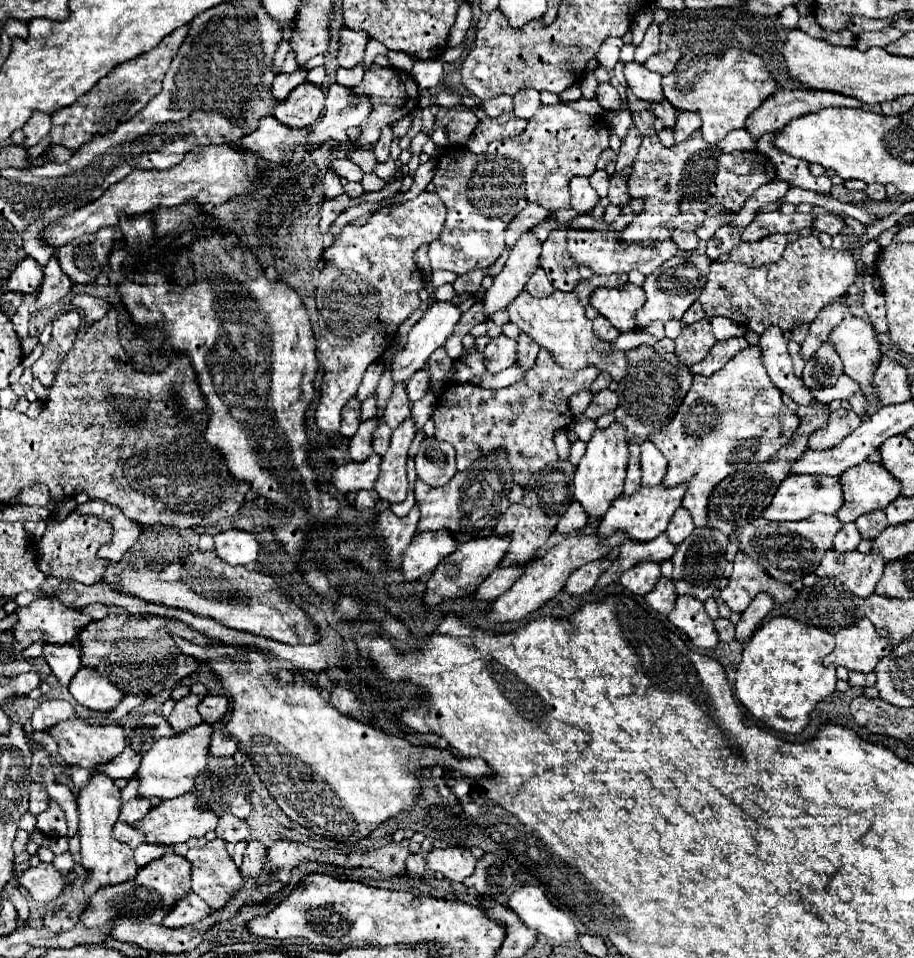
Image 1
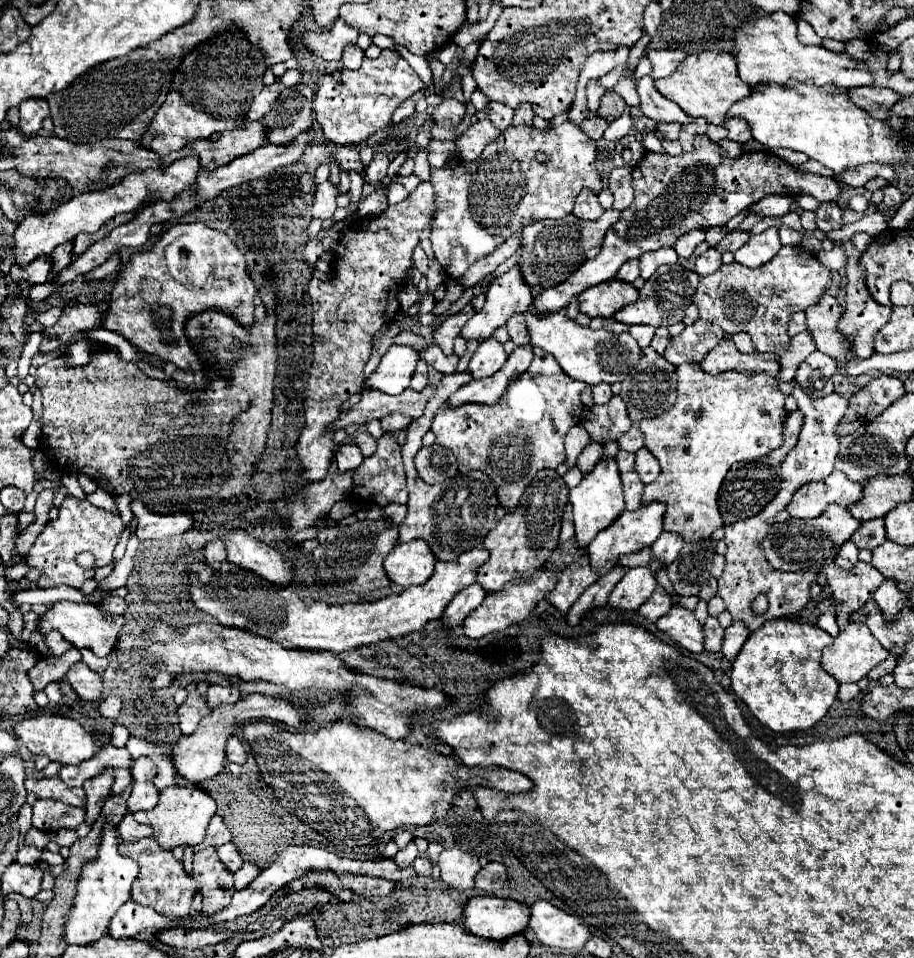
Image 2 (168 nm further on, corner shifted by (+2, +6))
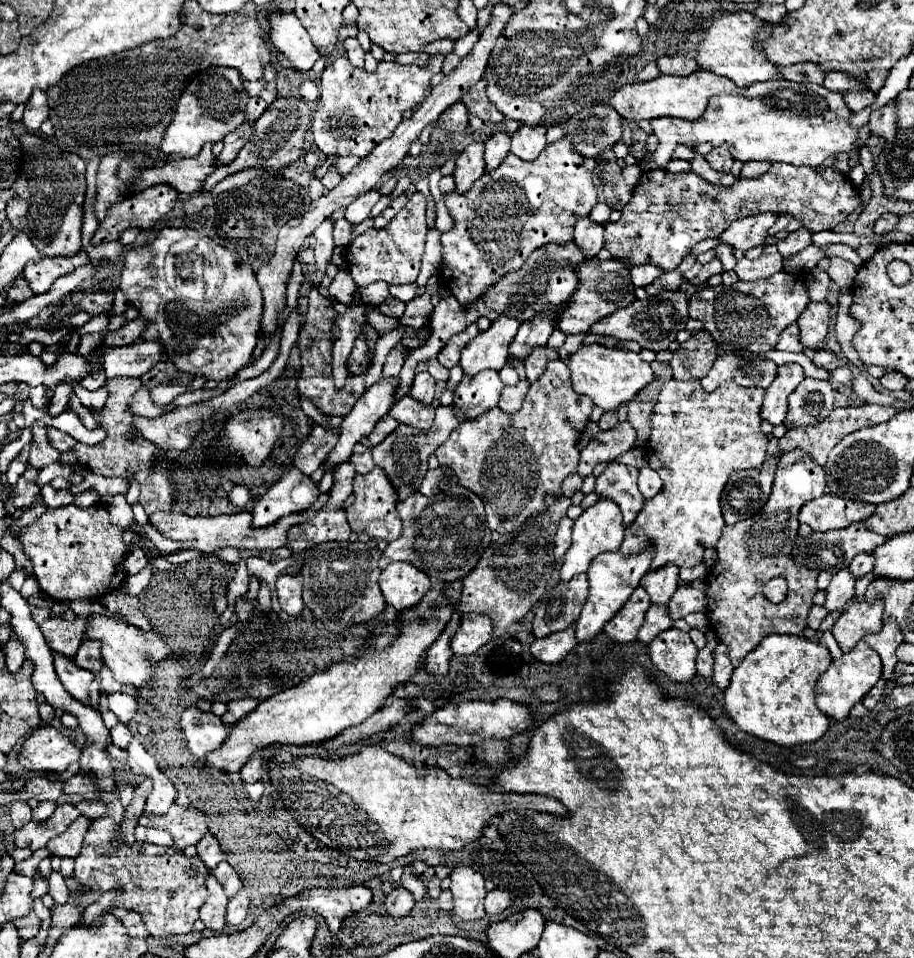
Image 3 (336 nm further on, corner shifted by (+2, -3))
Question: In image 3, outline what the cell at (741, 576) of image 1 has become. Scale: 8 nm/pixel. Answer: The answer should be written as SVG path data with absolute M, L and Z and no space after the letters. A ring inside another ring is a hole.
M789 451L787 455L779 457L779 465L775 471L775 481L773 481L773 491L761 509L759 515L753 515L749 519L743 519L735 525L725 525L723 535L717 543L717 563L707 571L705 581L709 583L707 587L707 619L709 627L715 633L715 637L729 647L729 657L733 667L737 667L743 657L753 651L763 637L771 633L789 633L789 635L801 635L801 631L807 627L807 613L813 607L813 595L817 593L817 575L819 571L809 571L809 567L799 567L793 559L793 549L797 547L797 529L799 529L799 509L811 501L817 499L825 493L825 471L819 467L807 453L803 451ZM783 575L789 583L789 593L787 599L779 605L771 603L763 595L763 585L773 579Z

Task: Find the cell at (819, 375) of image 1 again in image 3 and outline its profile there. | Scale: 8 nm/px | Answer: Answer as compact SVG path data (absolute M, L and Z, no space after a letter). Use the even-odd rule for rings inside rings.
M805 377L803 383L789 395L789 413L785 417L785 427L807 427L819 425L831 413L835 403L835 393L829 381L809 379Z

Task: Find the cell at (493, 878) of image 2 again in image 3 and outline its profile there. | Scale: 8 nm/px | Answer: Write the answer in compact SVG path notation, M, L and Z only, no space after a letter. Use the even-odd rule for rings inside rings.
M493 889L487 893L485 897L485 911L489 915L495 915L495 913L503 913L507 907L509 907L509 895L501 889Z

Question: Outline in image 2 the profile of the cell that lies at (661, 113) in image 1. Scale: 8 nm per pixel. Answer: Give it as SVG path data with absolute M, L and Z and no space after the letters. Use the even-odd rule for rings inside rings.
M659 122L657 128L659 128L659 132L663 134L663 138L667 138L667 140L677 140L677 138L679 138L681 126L675 124L675 122L673 122L673 124L663 124L663 122Z

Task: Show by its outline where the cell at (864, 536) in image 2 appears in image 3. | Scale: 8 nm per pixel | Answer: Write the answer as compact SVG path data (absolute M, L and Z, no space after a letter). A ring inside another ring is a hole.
M865 553L865 555L857 555L853 561L851 561L851 565L849 565L849 571L851 571L851 575L855 575L855 579L861 579L861 577L865 577L871 569L873 569L873 555L871 553Z

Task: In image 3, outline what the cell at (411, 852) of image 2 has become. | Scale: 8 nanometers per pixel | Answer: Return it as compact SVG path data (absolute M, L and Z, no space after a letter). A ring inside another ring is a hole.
M403 887L391 891L387 895L387 899L385 899L385 911L391 913L391 917L395 917L395 919L407 917L413 907L415 907L413 895L407 889L403 889Z

